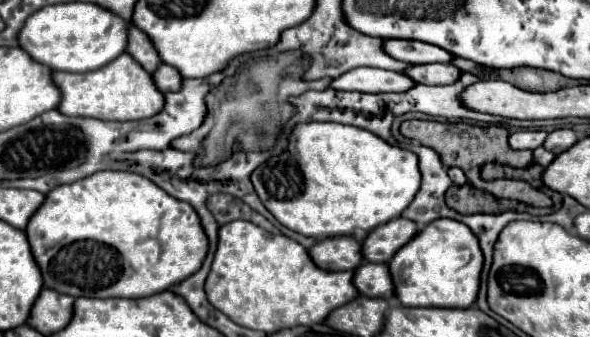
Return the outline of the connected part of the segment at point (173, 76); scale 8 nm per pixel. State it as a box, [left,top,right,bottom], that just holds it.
[152,63,182,93]

